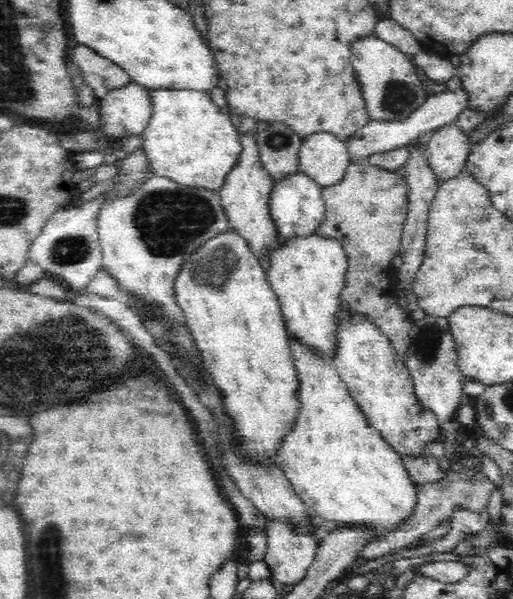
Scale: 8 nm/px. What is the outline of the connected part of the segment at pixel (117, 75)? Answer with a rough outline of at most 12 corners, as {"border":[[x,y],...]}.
{"border":[[88,46],[69,55],[96,98],[131,84],[120,66]]}

